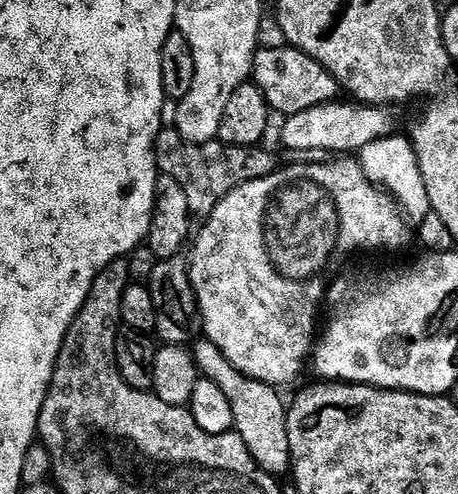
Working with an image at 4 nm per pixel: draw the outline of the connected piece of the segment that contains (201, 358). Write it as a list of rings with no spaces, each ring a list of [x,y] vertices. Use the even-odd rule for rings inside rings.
[[[206,340],[196,341],[193,353],[200,375],[213,380],[221,388],[221,392],[225,392],[225,397],[233,408],[234,433],[239,434],[241,440],[245,440],[255,463],[276,478],[282,477],[283,473],[286,475],[291,467],[287,427],[289,406],[286,401],[283,403],[283,398],[279,395],[282,393],[276,387],[267,386],[242,374],[236,366],[229,364],[229,360],[221,352],[221,348],[217,348],[217,344]]]

